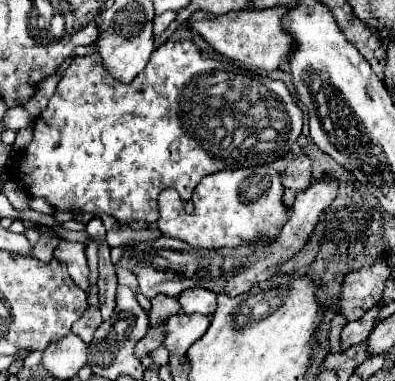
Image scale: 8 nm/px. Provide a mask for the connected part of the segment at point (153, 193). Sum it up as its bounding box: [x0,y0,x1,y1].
[16,41,302,223]

